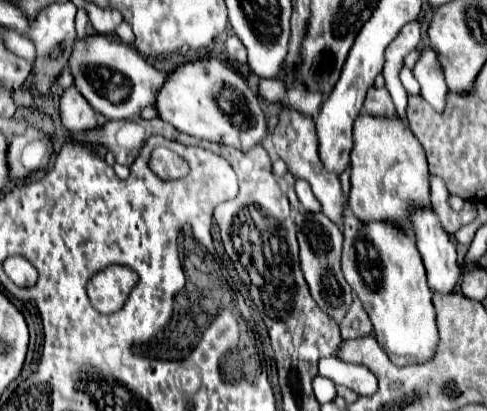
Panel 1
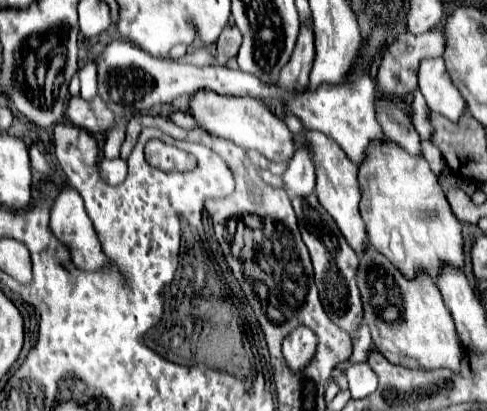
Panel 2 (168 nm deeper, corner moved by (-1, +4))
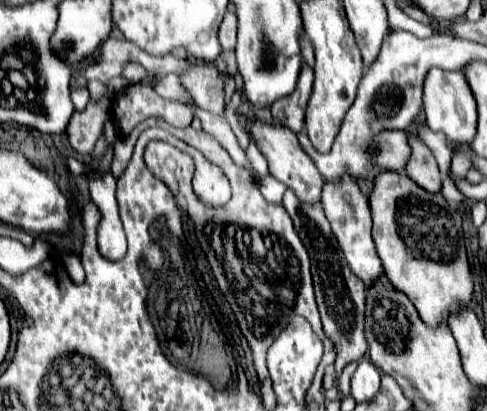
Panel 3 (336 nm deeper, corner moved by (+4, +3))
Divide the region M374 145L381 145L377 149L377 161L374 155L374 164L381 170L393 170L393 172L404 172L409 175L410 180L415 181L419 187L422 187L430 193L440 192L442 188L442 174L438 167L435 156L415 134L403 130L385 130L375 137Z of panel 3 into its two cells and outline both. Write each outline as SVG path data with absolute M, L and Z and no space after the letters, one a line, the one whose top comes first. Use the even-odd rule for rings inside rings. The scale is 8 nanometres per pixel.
M385 130L375 137L374 145L381 145L377 149L377 161L374 155L374 164L381 170L402 172L408 164L412 148L408 145L409 131Z
M409 134L408 145L412 148L408 164L405 164L403 172L409 175L410 180L415 181L430 193L440 192L442 188L442 174L435 156L415 134Z

